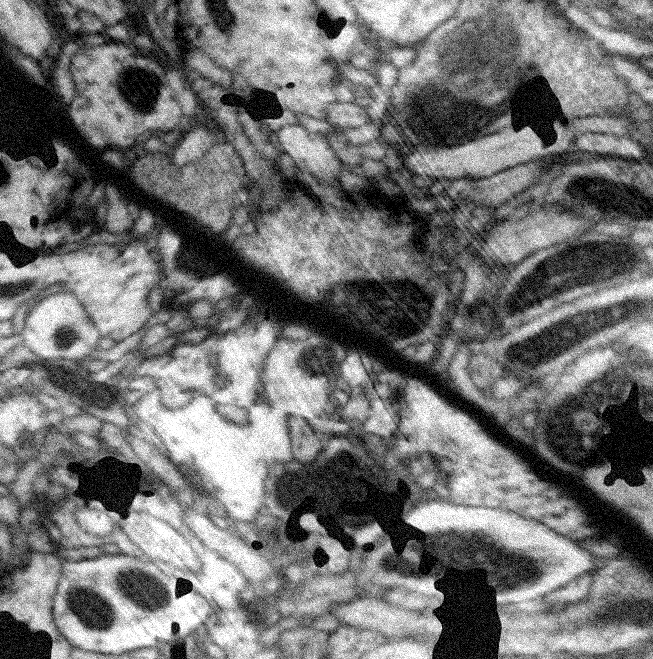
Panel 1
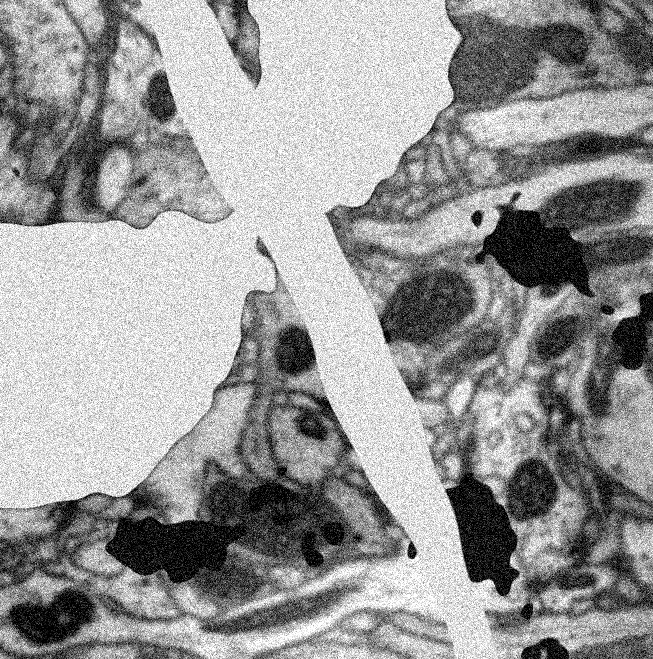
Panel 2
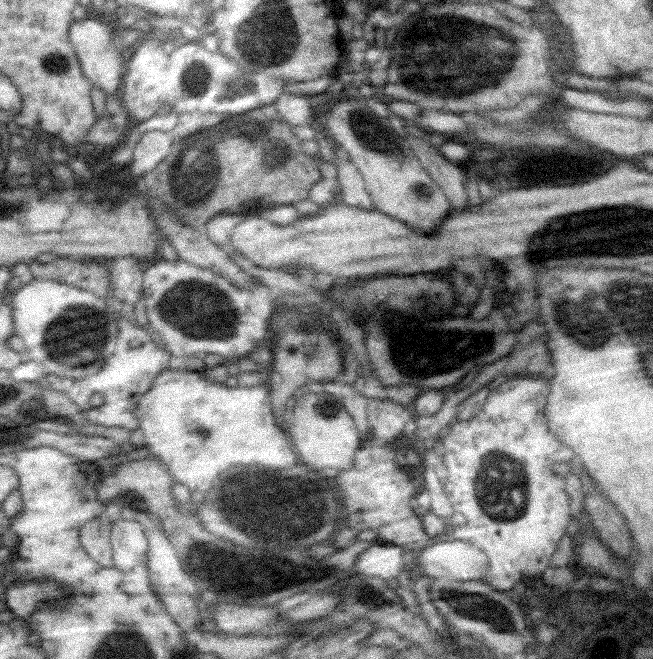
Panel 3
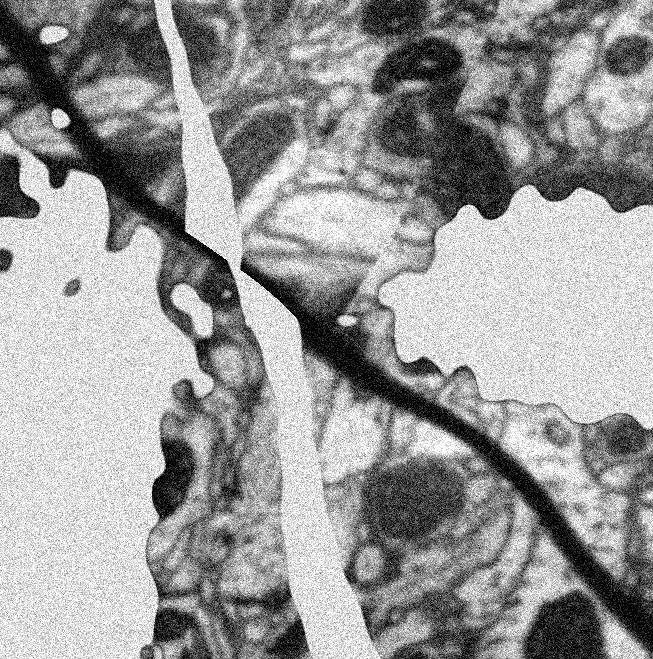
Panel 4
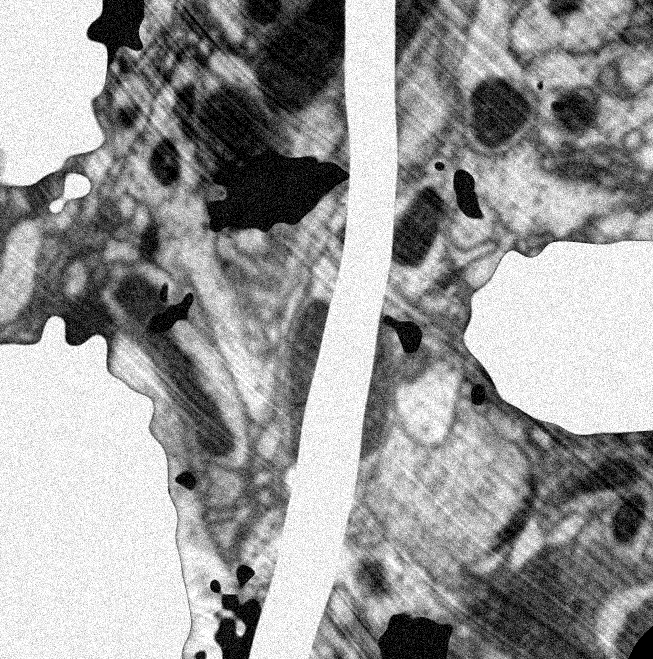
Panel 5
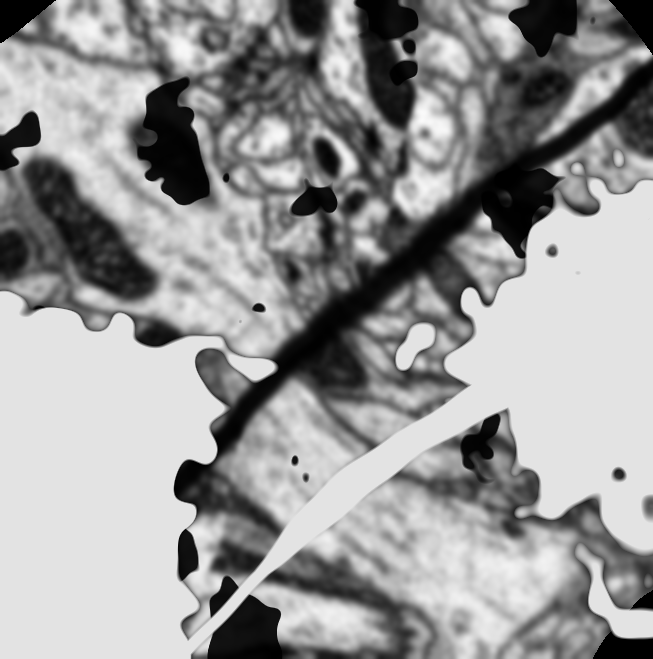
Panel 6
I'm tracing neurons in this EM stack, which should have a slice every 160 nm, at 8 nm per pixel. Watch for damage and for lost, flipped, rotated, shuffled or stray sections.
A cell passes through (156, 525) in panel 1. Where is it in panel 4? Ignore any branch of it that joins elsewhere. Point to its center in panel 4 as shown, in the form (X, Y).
(593, 621)

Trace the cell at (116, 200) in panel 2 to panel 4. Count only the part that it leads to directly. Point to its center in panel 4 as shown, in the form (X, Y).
(517, 146)

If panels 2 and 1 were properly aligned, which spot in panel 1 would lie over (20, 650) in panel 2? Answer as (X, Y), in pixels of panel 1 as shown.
(91, 634)

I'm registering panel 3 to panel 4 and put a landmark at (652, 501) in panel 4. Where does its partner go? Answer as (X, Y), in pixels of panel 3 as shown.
(0, 465)

